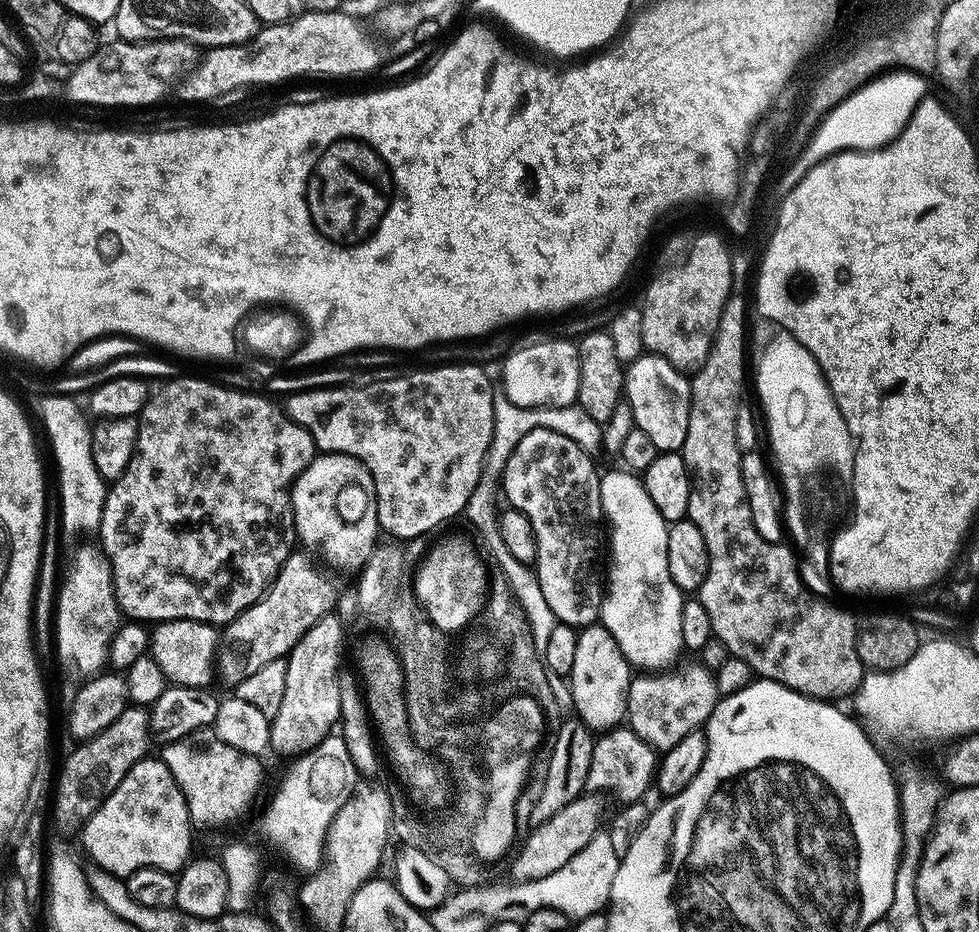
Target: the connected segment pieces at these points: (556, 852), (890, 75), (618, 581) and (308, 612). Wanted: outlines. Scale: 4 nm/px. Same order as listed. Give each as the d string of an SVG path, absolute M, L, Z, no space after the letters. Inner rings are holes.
M581 794L570 806L562 806L554 818L550 818L542 824L537 824L531 830L528 841L519 845L518 851L511 857L513 881L537 880L570 862L590 838L594 838L597 832L601 831L600 819L604 816L604 804L596 794ZM590 795L590 796L588 796ZM516 856L516 857L515 857Z
M894 70L883 73L861 86L843 102L829 109L815 127L806 150L794 161L780 180L780 190L788 191L819 161L847 150L872 151L896 139L908 124L914 109L925 96L925 77L919 73Z
M604 472L600 478L600 506L605 521L612 523L612 565L606 568L606 591L600 604L599 623L618 642L629 665L636 670L664 670L679 652L682 652L682 606L685 593L670 578L666 562L666 538L669 521L658 514L658 506L650 502L643 479L635 472Z
M293 551L286 558L280 573L258 602L223 625L218 636L214 668L217 673L220 671L221 678L229 686L250 678L250 674L254 674L254 670L262 670L266 662L285 659L292 647L304 637L306 630L333 611L335 586L312 565L311 555L300 552Z

